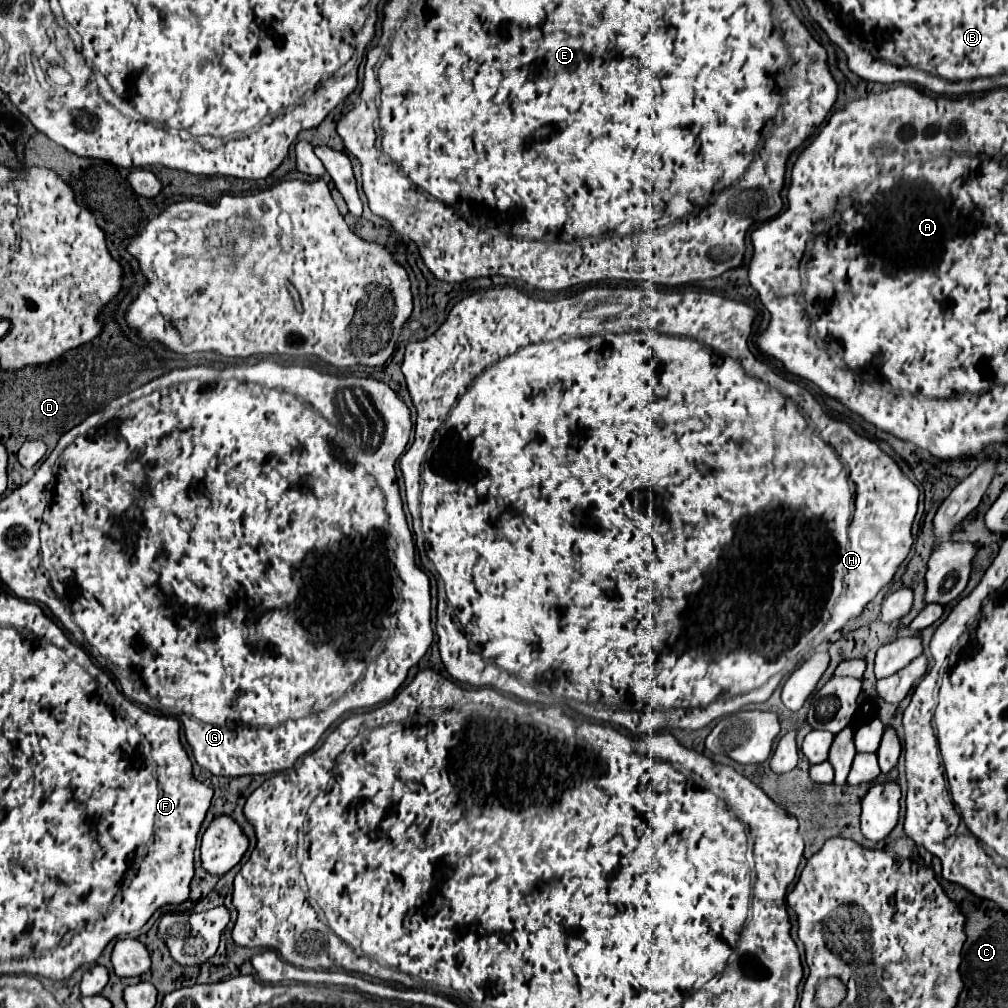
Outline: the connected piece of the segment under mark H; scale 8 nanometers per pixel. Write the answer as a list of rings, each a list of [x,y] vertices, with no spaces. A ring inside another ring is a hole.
[[[594,285],[589,286],[584,291],[580,291],[580,293],[576,293],[576,295],[572,295],[572,297],[544,300],[524,295],[524,293],[516,291],[514,287],[492,287],[492,289],[486,289],[486,291],[476,291],[476,293],[468,295],[468,297],[464,297],[462,301],[458,301],[452,307],[448,319],[436,329],[434,335],[426,337],[424,341],[414,341],[414,343],[406,345],[402,373],[406,377],[406,385],[408,385],[412,403],[416,407],[416,427],[414,427],[416,437],[414,437],[412,447],[400,457],[400,469],[402,469],[402,475],[404,475],[406,499],[413,520],[412,531],[415,536],[415,545],[419,551],[423,549],[426,551],[428,559],[434,563],[434,567],[440,577],[437,590],[436,633],[438,633],[438,647],[440,647],[442,663],[446,665],[448,673],[460,683],[466,683],[466,685],[472,685],[472,687],[498,687],[498,691],[503,694],[526,703],[538,703],[548,706],[551,705],[551,701],[555,703],[557,701],[557,703],[561,704],[562,697],[574,699],[574,701],[582,701],[582,703],[574,703],[572,709],[582,713],[582,715],[586,715],[586,717],[592,717],[596,721],[606,721],[606,723],[616,723],[620,727],[626,727],[634,735],[644,735],[644,733],[654,733],[654,731],[660,731],[660,729],[702,729],[702,727],[706,727],[708,723],[712,723],[715,719],[730,715],[730,713],[736,713],[736,711],[740,711],[748,705],[762,703],[770,695],[772,696],[772,693],[781,692],[786,679],[791,675],[790,671],[792,669],[795,670],[800,662],[810,659],[814,653],[828,653],[831,645],[827,642],[829,637],[836,631],[840,631],[850,619],[856,619],[862,613],[866,603],[872,601],[876,597],[876,593],[884,585],[888,585],[892,581],[896,569],[906,559],[906,555],[910,551],[910,545],[914,541],[910,529],[912,529],[914,515],[917,513],[920,491],[900,471],[900,467],[888,455],[884,455],[884,451],[874,441],[856,435],[846,423],[834,421],[828,415],[824,415],[822,407],[816,405],[814,397],[806,389],[802,389],[798,383],[788,380],[784,375],[776,374],[766,362],[758,360],[748,351],[748,343],[746,341],[748,341],[748,337],[752,333],[752,319],[754,319],[754,311],[748,305],[738,303],[738,301],[733,299],[720,297],[720,295],[714,295],[714,293],[698,293],[698,291],[658,293],[656,289],[650,289],[650,287],[637,288]],[[584,331],[588,335],[592,335],[592,337],[566,339],[566,335],[584,335]],[[798,397],[800,397],[800,407],[804,409],[804,415],[810,419],[814,431],[826,443],[808,427],[808,421],[804,419],[804,415],[800,413],[798,404],[794,400],[798,399]],[[776,673],[778,673],[778,683],[782,681],[779,686],[772,685],[772,681],[770,681]],[[606,705],[614,705],[614,709],[631,711],[631,713],[614,713]],[[650,709],[694,709],[694,711],[650,711]]]

